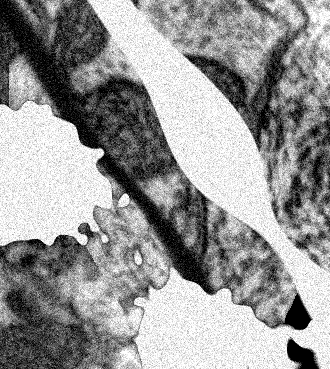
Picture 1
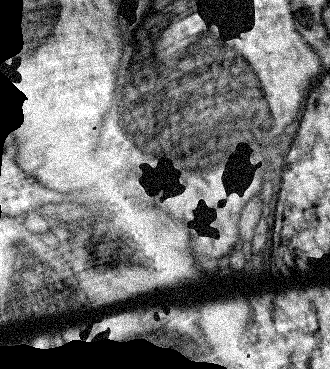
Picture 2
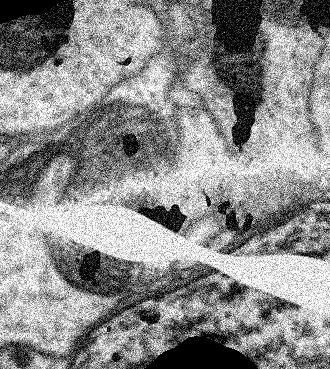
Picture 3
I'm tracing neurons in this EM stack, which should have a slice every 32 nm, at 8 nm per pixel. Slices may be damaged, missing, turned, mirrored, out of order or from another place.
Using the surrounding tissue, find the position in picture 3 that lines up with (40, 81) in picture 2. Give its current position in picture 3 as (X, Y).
(80, 35)

